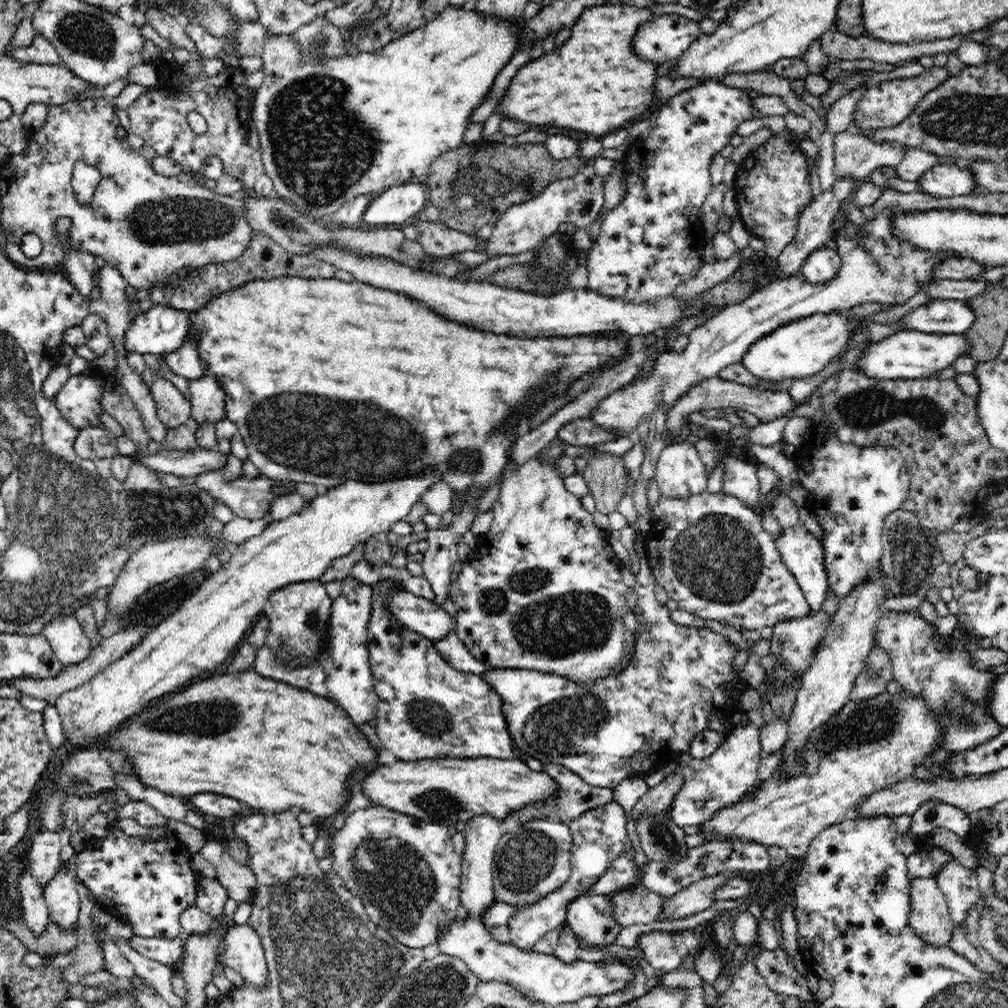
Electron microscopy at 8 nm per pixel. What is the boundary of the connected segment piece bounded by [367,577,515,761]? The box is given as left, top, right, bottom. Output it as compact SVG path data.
M390 577L385 579L378 580L373 586L373 596L372 596L372 612L369 617L368 622L368 652L369 652L369 663L370 668L372 669L373 676L373 685L380 702L378 702L377 712L375 714L376 725L375 729L378 734L378 745L382 749L390 750L392 754L395 754L400 760L403 761L415 761L422 759L478 759L478 758L490 758L490 759L504 759L514 758L514 746L515 738L512 738L510 733L510 727L508 727L508 721L506 720L506 715L504 715L504 708L502 696L495 691L492 685L488 684L486 680L483 679L481 675L468 673L460 671L459 669L452 668L446 659L438 651L438 648L435 647L433 641L430 641L425 636L422 636L420 633L412 631L410 628L407 628L406 625L400 623L394 613L389 610L387 603L389 602L389 597L398 593L399 591L406 592L404 588L404 581L396 581Z

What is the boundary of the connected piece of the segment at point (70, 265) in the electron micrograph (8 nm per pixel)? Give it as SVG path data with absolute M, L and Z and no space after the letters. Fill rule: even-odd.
M68 248L66 253L67 258L62 266L71 283L86 297L92 292L92 285L97 283L95 259L88 252L73 248Z

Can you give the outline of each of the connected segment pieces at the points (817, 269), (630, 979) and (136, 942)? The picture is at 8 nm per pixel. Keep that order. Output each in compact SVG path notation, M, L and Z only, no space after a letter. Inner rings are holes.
M829 244L810 253L806 264L802 264L799 274L806 282L822 284L835 278L842 263L840 254L832 244Z
M467 915L464 920L454 920L446 932L445 938L436 946L440 952L448 956L456 956L460 963L472 970L472 973L479 981L497 981L523 992L528 999L540 1001L546 1006L558 1006L560 1004L574 1004L582 999L603 999L603 996L618 994L620 991L627 991L628 988L635 986L634 983L634 966L628 966L624 962L616 962L616 958L604 960L604 962L585 962L576 960L565 962L553 955L539 954L538 952L522 951L520 948L513 946L512 942L503 942L493 940L490 927L483 923L480 917Z
M132 936L128 938L130 948L141 956L162 962L170 968L179 968L184 958L184 944L186 940L176 937L173 940L160 938L142 938Z

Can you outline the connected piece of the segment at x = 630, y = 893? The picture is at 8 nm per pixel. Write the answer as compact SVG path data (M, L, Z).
M635 884L609 895L615 921L622 927L632 924L650 924L661 909L662 895L644 885Z

